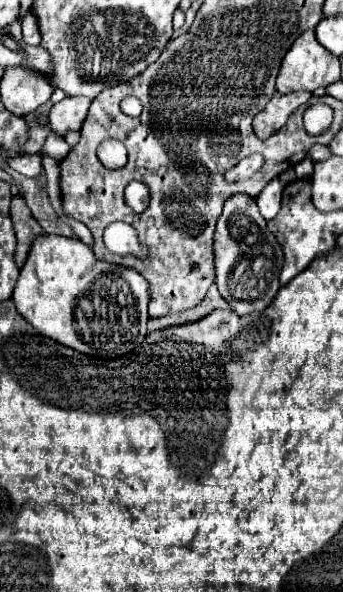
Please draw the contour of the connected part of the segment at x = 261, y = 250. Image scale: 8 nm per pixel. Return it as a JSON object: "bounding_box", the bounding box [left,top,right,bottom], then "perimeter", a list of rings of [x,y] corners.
{"bounding_box":[215,193,283,315],"perimeter":[[[245,193],[225,201],[223,213],[215,229],[215,283],[223,299],[237,315],[263,311],[279,291],[279,273],[283,267],[283,249],[269,233],[267,221],[261,217],[257,199]]]}

